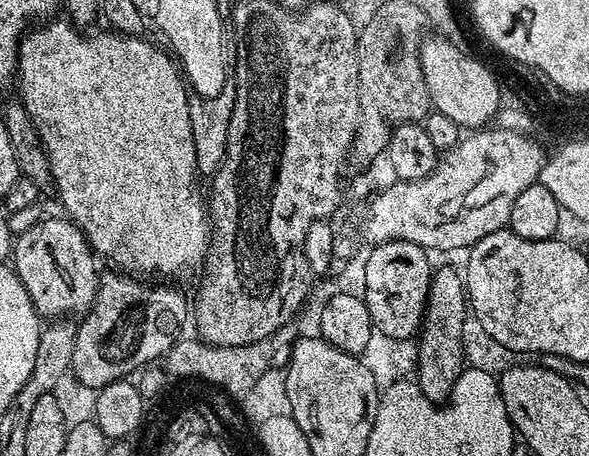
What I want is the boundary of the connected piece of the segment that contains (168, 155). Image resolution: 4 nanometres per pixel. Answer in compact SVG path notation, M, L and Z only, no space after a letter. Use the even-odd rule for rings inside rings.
M51 18L23 34L18 45L18 69L16 84L22 90L20 102L25 107L36 125L38 135L42 139L42 148L50 162L53 190L58 190L58 199L62 202L65 218L78 226L84 237L90 242L95 256L103 260L117 259L127 266L127 272L137 267L138 270L150 270L155 273L173 272L177 277L190 275L205 264L206 255L210 252L210 217L208 203L204 191L198 185L200 172L196 161L196 147L192 137L192 117L190 116L190 95L184 82L183 72L179 64L169 54L165 55L158 47L153 47L143 37L135 37L113 30L98 31L95 35L80 34L79 28L65 18Z

